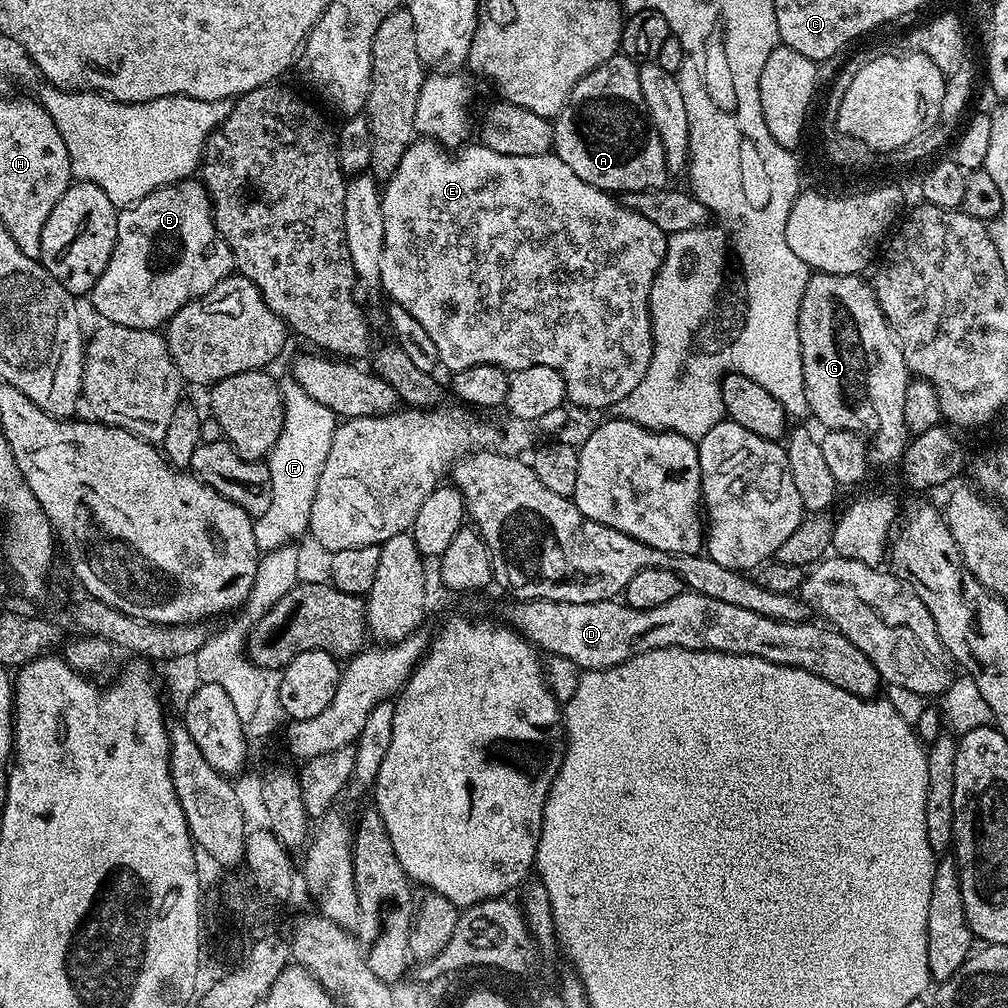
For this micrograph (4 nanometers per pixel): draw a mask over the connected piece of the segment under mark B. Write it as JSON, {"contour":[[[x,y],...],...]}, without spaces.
{"contour":[[[189,178],[178,184],[155,188],[149,196],[136,204],[127,205],[117,215],[116,245],[102,278],[98,278],[92,288],[90,299],[101,321],[127,328],[156,330],[167,325],[180,308],[214,290],[218,282],[233,275],[233,272],[232,248],[216,231],[208,189],[199,179]]]}

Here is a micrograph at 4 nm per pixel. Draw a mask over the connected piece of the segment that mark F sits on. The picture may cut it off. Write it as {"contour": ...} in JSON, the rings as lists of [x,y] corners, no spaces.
{"contour":[[[288,378],[280,385],[284,397],[284,420],[277,445],[268,456],[271,502],[266,514],[254,522],[255,542],[262,552],[289,545],[307,531],[318,478],[338,427],[336,414],[301,390],[300,384]]]}

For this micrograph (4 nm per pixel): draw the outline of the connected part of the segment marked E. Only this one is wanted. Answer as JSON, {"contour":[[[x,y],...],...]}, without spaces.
{"contour":[[[424,138],[419,142],[413,142],[408,145],[408,148],[405,150],[405,156],[387,181],[386,187],[382,192],[384,201],[384,253],[382,254],[380,282],[383,291],[388,291],[395,303],[400,304],[414,318],[418,318],[418,326],[422,326],[422,330],[426,330],[426,334],[430,334],[434,346],[438,346],[438,358],[445,369],[448,367],[447,371],[449,373],[466,370],[470,366],[482,366],[483,364],[496,364],[497,367],[505,370],[519,370],[529,368],[530,366],[550,366],[554,370],[558,370],[558,374],[564,379],[564,390],[567,399],[569,401],[573,400],[578,407],[608,408],[611,404],[612,407],[619,405],[620,401],[632,393],[634,386],[638,386],[642,382],[642,378],[652,361],[652,315],[648,312],[648,295],[668,249],[669,237],[666,233],[658,226],[654,226],[654,222],[642,218],[642,214],[632,212],[624,207],[619,199],[613,198],[609,193],[603,192],[600,188],[595,188],[586,182],[582,182],[582,178],[578,178],[578,174],[574,174],[574,170],[570,170],[570,166],[566,166],[566,162],[562,162],[559,156],[555,154],[547,156],[511,156],[510,154],[498,154],[494,150],[483,146],[477,146],[477,148],[470,146],[464,150],[466,152],[461,151],[459,154],[449,154],[441,148],[439,143],[433,142],[431,139]]]}

